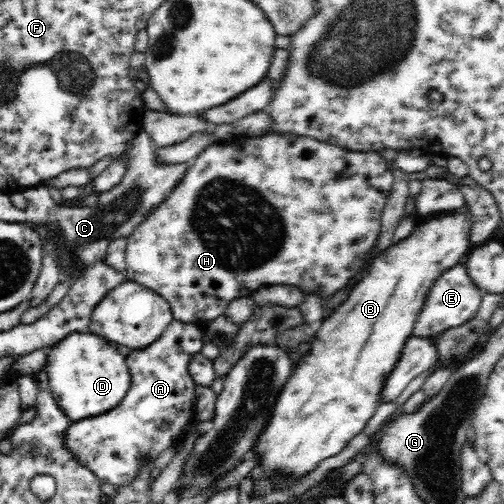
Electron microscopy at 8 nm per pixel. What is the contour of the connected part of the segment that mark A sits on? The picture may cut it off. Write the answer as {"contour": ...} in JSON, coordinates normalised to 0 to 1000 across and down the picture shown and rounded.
{"contour":[[[345,633],[310,679],[282,692],[262,692],[248,706],[262,744],[258,774],[250,778],[250,788],[222,815],[139,841],[127,857],[125,889],[141,901],[151,919],[175,931],[202,958],[226,964],[256,958],[278,933],[278,921],[286,921],[286,909],[308,913],[335,881],[349,871],[367,869],[365,847],[391,833],[385,812],[389,762],[371,736],[371,718],[399,694],[401,685],[403,641],[357,639]]]}

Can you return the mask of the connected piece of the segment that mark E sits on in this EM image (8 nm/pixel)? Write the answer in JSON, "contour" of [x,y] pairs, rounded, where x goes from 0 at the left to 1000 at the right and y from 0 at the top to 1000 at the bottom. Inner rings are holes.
{"contour":[[[919,520],[895,528],[865,552],[851,571],[813,669],[847,671],[859,663],[925,643],[950,617],[956,585],[958,581],[933,556]]]}

